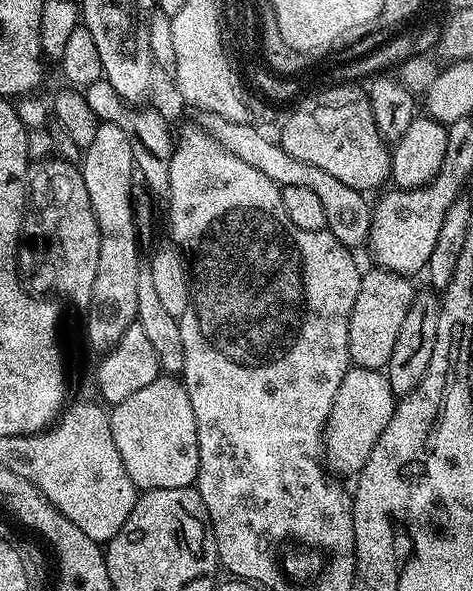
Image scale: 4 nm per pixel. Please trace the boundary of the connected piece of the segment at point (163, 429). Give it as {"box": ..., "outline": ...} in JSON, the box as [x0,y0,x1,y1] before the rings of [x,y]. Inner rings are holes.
{"box":[109,375,200,489],"outline":[[[160,375],[148,387],[128,395],[124,403],[113,406],[109,414],[116,451],[120,451],[124,471],[128,471],[135,489],[189,489],[197,482],[200,447],[196,439],[196,415],[192,415],[185,385],[173,376]]]}

